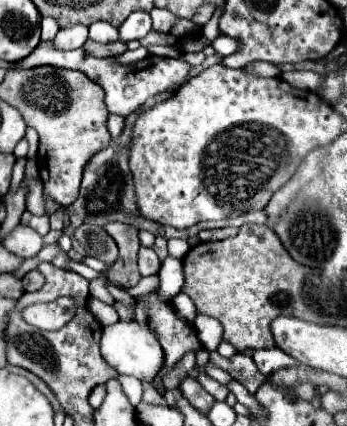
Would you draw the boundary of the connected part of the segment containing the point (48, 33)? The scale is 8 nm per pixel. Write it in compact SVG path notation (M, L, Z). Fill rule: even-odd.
M53 18L41 20L41 40L53 40L57 32L59 32L59 26L57 22L53 22Z

